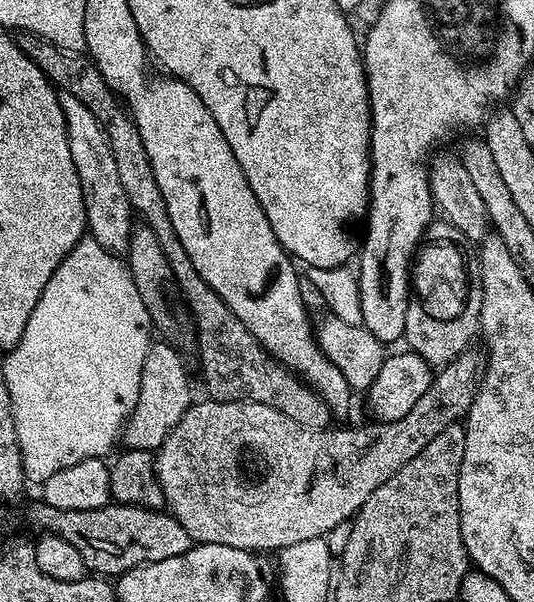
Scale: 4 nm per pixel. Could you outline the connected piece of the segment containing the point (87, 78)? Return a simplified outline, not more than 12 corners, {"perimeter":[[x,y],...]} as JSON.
{"perimeter":[[21,34],[59,90],[98,117],[133,212],[196,322],[207,398],[334,416],[190,265],[136,123],[87,54]]}

